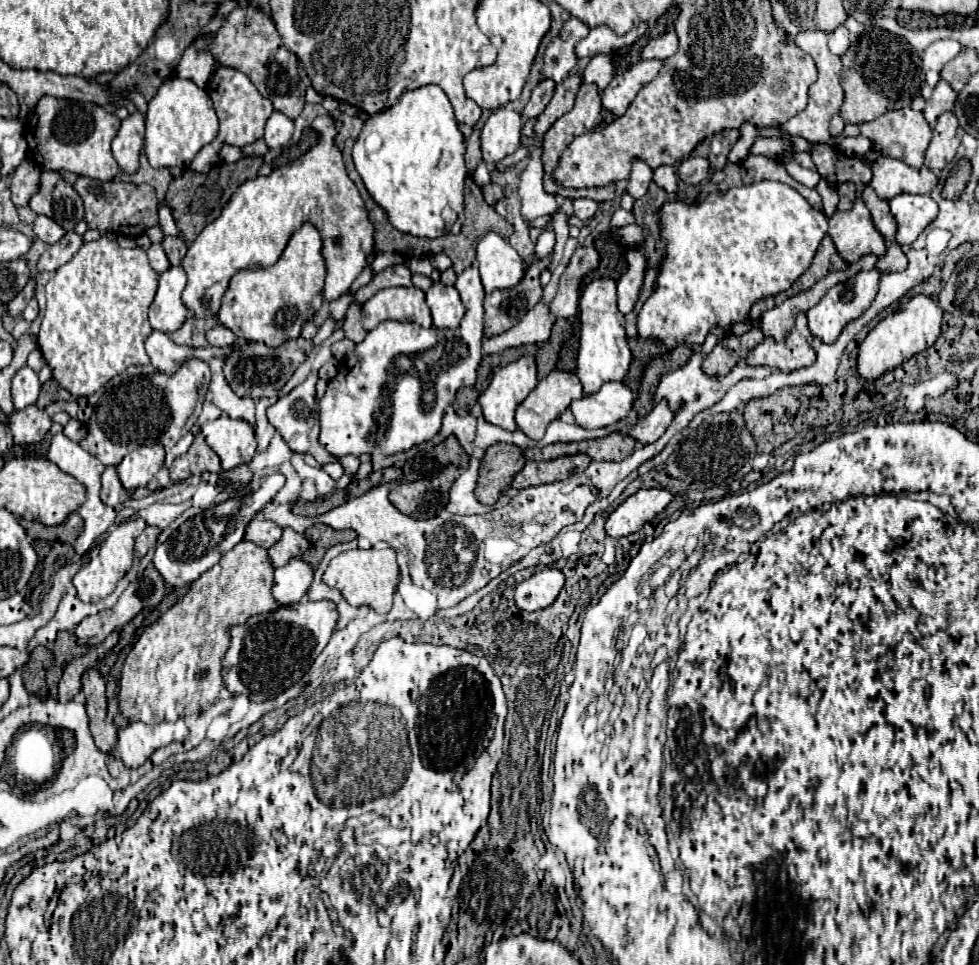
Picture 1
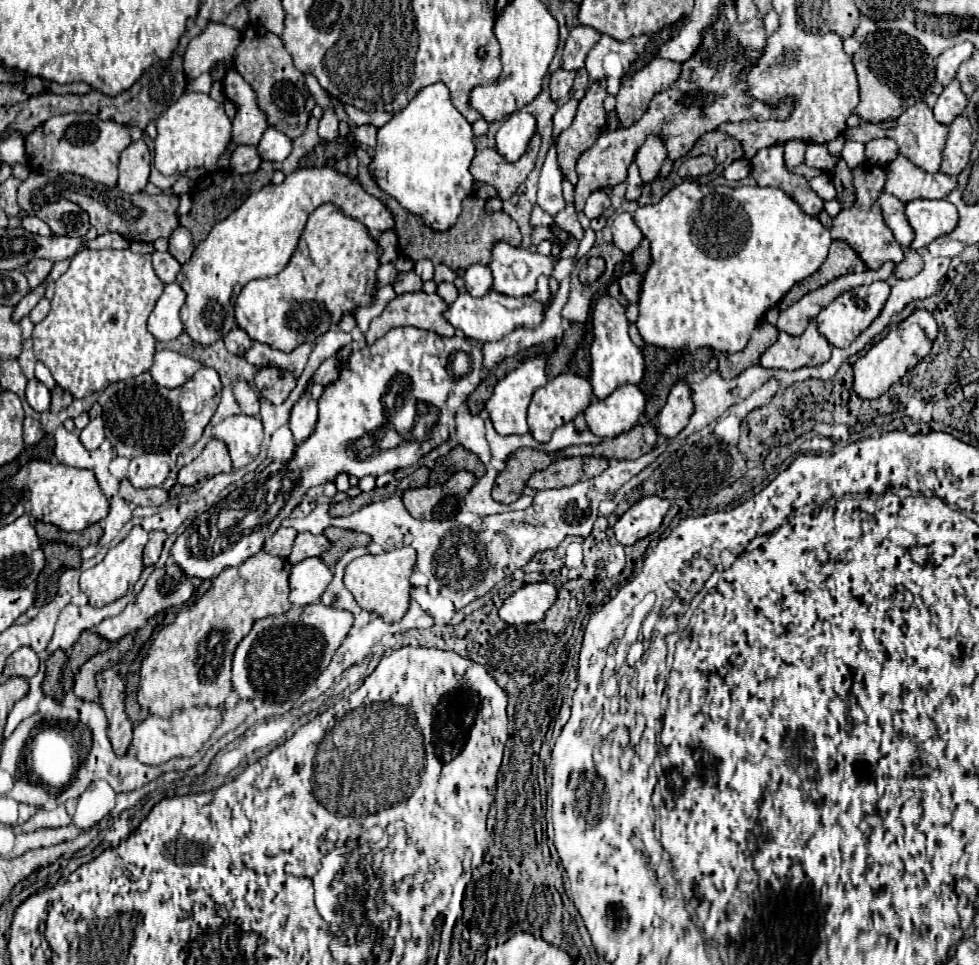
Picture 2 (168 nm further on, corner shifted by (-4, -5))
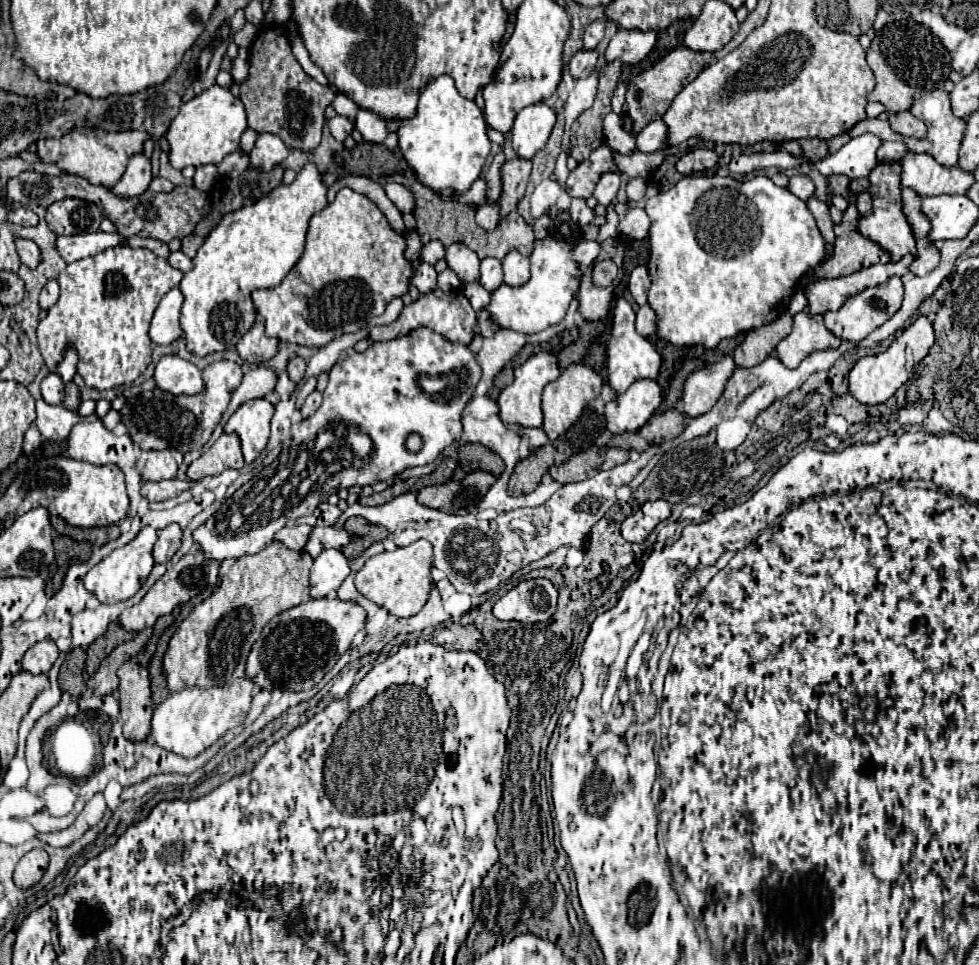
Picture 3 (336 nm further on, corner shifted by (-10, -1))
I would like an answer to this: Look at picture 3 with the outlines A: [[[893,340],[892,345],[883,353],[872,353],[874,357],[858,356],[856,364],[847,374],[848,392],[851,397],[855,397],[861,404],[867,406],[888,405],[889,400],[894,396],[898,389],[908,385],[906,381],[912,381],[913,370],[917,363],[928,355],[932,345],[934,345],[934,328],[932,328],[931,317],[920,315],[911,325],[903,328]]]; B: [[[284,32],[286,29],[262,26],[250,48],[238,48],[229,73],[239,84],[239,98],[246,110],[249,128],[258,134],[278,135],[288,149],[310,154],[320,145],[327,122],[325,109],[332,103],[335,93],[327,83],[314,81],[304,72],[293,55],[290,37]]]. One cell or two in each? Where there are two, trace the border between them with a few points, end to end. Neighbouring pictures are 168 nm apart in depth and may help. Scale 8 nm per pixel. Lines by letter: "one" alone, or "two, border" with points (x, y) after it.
A: one
B: two, border (249, 48), (248, 73), (238, 83)

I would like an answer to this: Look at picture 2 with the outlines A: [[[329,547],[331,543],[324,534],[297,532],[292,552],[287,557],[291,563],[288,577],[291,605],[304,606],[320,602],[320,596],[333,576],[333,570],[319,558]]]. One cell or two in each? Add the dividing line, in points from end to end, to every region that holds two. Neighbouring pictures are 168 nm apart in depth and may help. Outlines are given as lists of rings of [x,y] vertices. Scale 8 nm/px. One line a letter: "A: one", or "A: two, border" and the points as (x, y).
A: two, border (318, 558), (316, 556), (309, 556), (291, 564)

